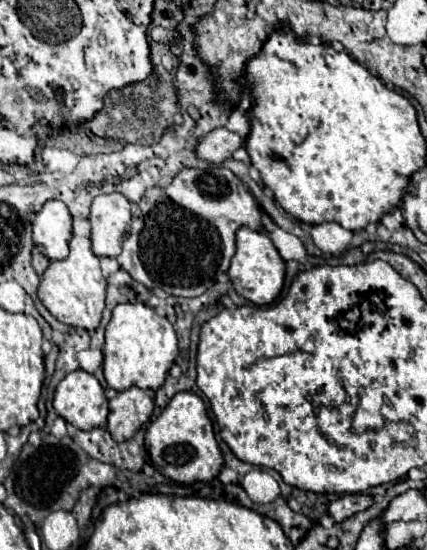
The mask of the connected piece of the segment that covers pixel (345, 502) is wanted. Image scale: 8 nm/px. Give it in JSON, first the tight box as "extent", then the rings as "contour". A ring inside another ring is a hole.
{"extent":[329,494,373,522],"contour":[[[345,494],[329,504],[329,516],[335,522],[343,522],[345,518],[369,508],[369,504],[373,504],[373,500],[367,494]]]}

